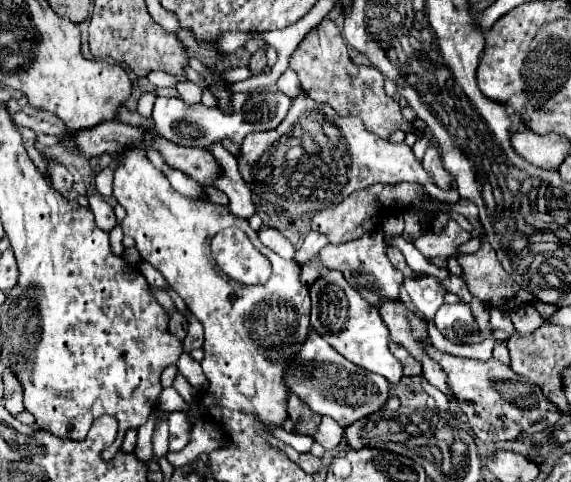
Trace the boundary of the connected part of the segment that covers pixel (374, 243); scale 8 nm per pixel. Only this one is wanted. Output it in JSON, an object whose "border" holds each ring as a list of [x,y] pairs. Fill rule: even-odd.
{"border":[[[370,233],[364,235],[356,241],[348,241],[344,245],[326,245],[320,253],[320,263],[326,269],[336,269],[344,275],[344,279],[360,293],[360,297],[364,297],[370,305],[380,309],[382,299],[390,299],[390,301],[398,301],[400,299],[400,287],[404,281],[404,273],[398,271],[388,255],[386,255],[386,241],[382,233]]]}

